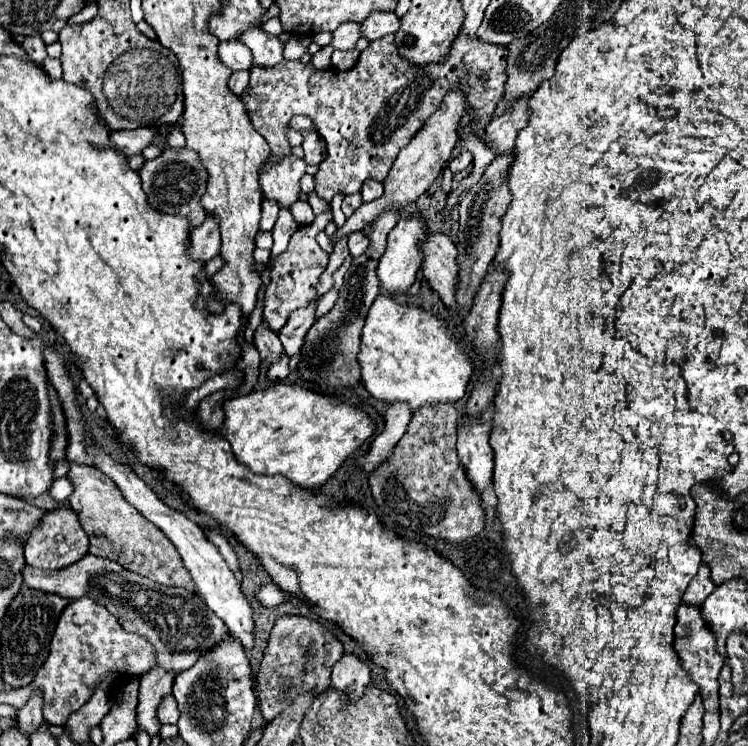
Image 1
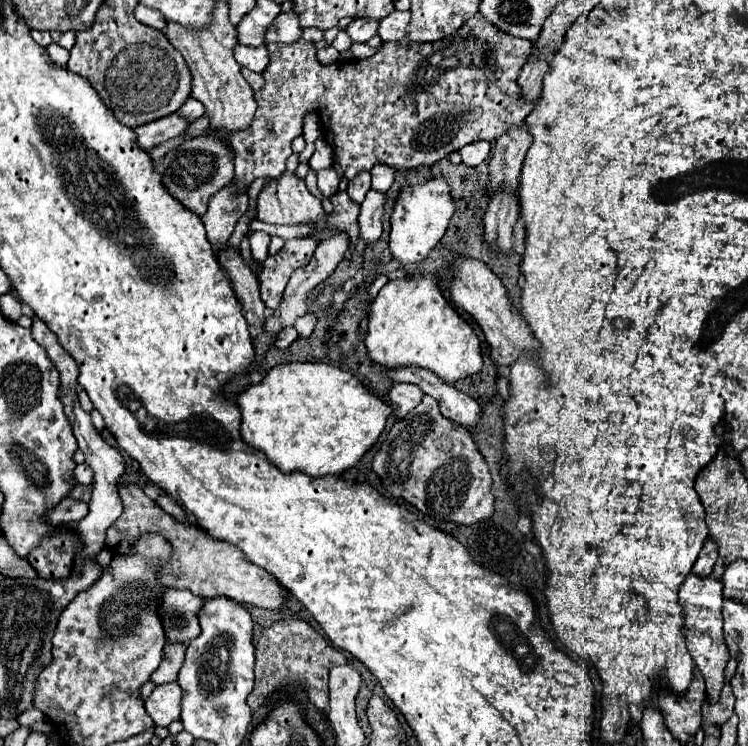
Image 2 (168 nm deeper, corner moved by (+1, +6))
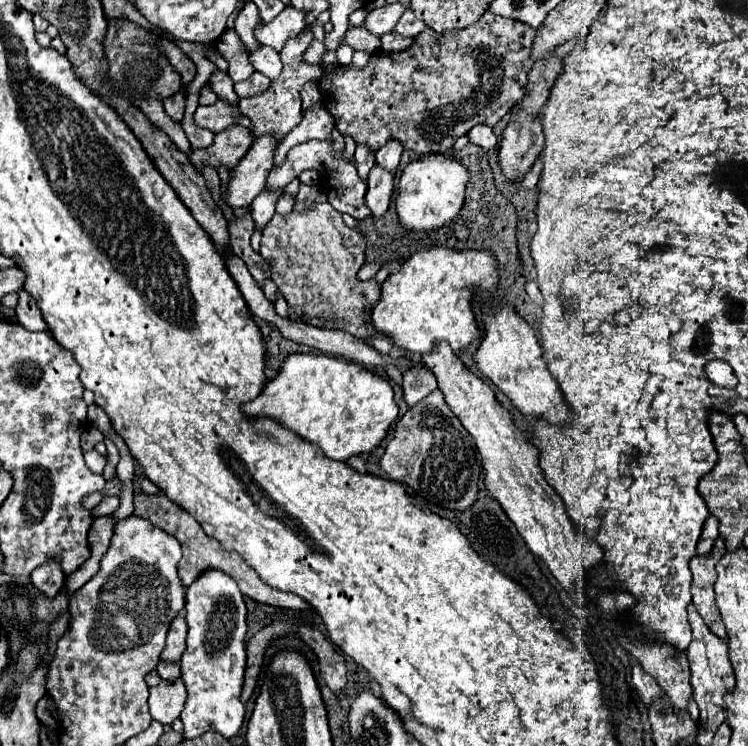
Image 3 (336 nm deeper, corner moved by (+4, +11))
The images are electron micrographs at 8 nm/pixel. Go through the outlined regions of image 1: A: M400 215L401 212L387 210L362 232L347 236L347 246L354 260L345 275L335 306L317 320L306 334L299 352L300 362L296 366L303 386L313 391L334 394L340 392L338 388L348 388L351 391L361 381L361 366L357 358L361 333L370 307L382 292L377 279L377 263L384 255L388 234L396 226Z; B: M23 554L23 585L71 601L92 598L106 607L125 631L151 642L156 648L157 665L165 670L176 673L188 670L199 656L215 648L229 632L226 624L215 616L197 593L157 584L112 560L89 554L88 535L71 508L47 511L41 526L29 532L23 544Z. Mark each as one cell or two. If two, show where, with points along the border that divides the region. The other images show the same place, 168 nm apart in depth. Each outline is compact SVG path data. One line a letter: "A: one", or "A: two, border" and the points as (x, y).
A: two, border (362, 232), (369, 242), (368, 247), (360, 255), (353, 258)
B: two, border (88, 553), (75, 562), (59, 569), (44, 569), (25, 563)

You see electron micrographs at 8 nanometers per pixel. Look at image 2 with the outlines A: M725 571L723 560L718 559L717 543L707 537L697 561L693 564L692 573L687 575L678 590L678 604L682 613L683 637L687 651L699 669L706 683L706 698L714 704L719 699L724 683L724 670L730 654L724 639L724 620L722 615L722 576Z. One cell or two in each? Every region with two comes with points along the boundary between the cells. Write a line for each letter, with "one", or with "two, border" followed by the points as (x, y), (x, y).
A: two, border (718, 559), (705, 577), (701, 578), (691, 573)

